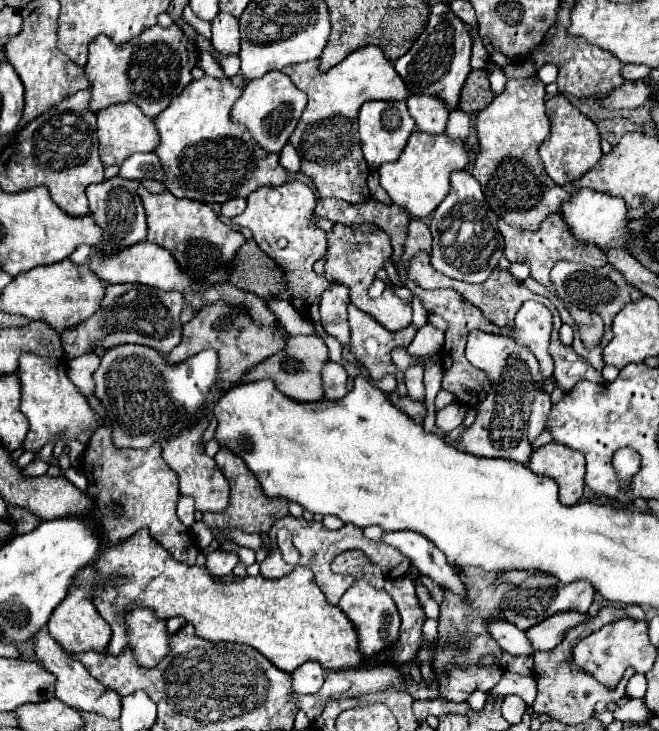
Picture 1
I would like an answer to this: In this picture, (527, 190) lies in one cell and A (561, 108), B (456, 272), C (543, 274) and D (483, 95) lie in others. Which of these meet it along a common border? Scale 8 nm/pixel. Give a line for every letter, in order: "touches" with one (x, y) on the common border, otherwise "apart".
A: touches (541, 144)
B: touches (484, 194)
C: touches (525, 228)
D: touches (486, 106)

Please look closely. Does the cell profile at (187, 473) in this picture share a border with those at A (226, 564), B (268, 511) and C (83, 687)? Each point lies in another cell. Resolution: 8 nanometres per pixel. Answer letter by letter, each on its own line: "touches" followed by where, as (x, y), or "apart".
A: apart
B: touches (229, 489)
C: apart

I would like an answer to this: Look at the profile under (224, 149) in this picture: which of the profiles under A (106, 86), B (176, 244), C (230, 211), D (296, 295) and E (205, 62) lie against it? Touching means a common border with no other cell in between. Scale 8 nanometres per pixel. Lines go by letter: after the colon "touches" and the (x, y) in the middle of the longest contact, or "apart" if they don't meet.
A: touches (173, 98)
B: touches (188, 198)
C: touches (232, 198)
D: touches (267, 185)
E: touches (213, 76)

